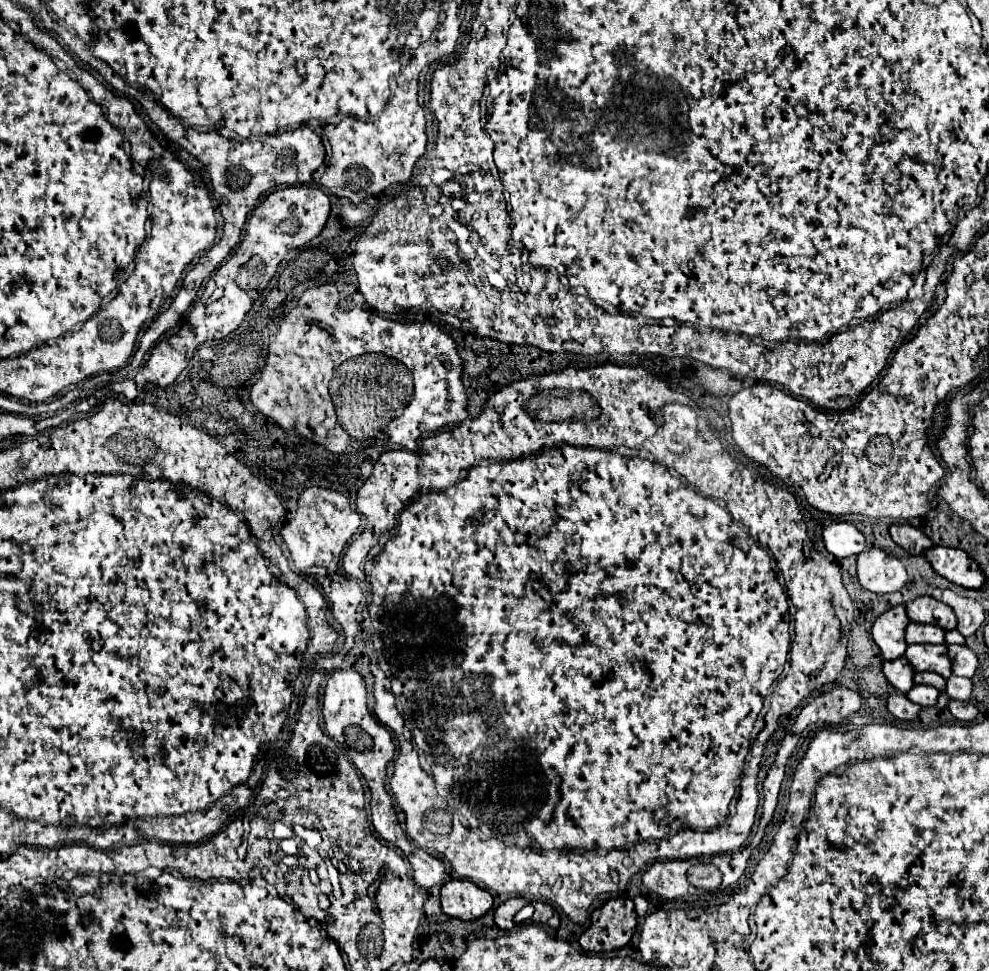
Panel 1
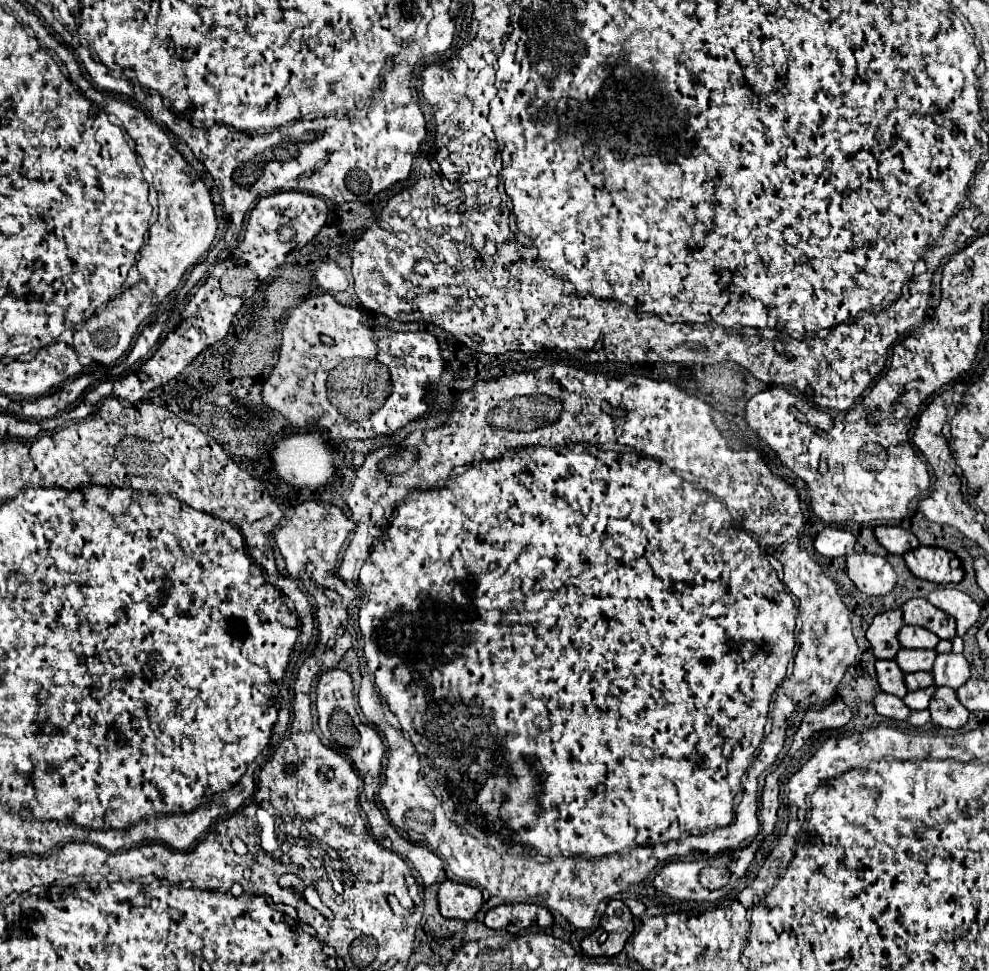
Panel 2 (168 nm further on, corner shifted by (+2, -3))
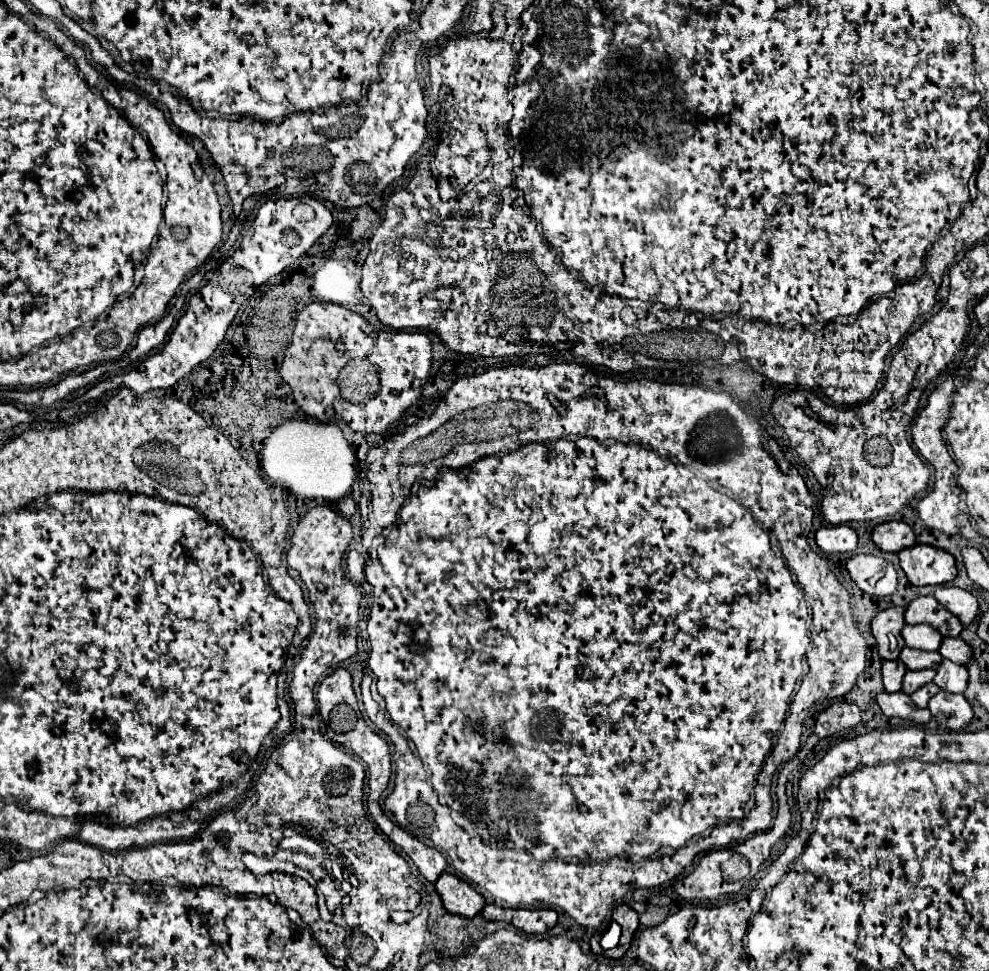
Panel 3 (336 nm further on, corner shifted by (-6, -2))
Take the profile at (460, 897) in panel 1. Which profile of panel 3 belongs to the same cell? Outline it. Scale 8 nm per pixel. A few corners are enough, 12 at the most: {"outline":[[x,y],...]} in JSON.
{"outline":[[443,872],[435,888],[445,910],[473,918],[485,898],[465,880]]}

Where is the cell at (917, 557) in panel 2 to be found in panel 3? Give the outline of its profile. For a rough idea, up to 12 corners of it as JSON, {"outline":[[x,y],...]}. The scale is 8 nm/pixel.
{"outline":[[935,546],[899,552],[913,586],[947,584],[955,558]]}

